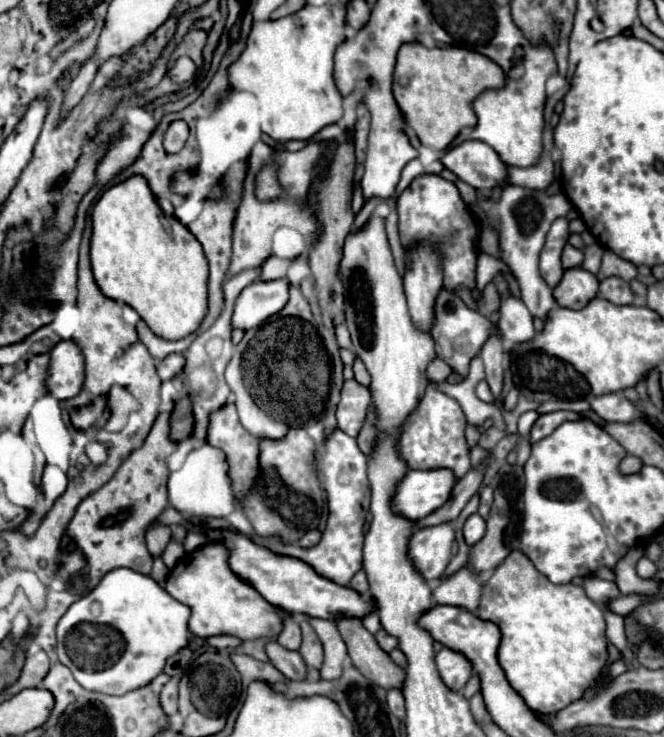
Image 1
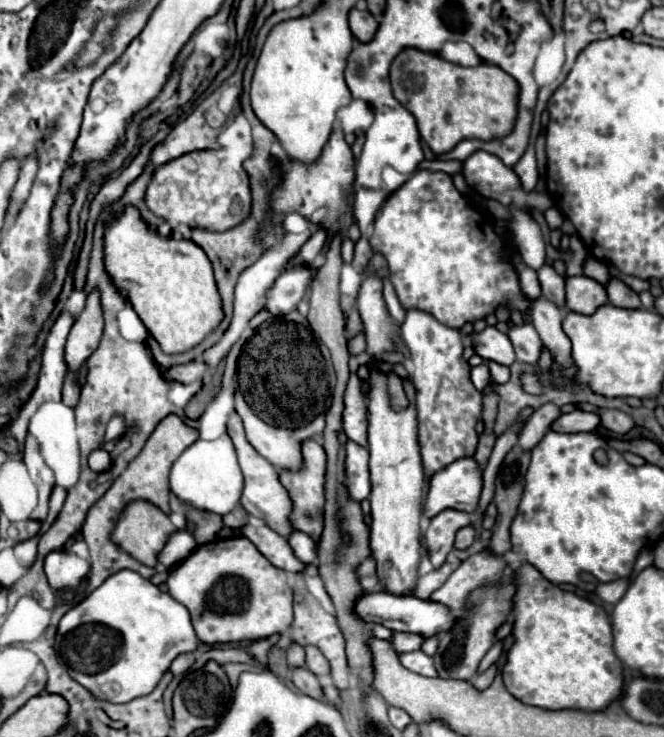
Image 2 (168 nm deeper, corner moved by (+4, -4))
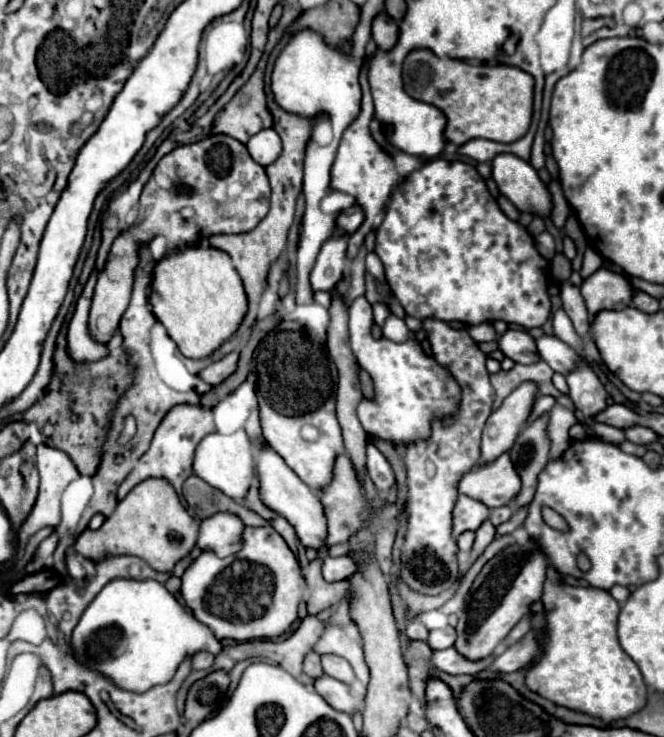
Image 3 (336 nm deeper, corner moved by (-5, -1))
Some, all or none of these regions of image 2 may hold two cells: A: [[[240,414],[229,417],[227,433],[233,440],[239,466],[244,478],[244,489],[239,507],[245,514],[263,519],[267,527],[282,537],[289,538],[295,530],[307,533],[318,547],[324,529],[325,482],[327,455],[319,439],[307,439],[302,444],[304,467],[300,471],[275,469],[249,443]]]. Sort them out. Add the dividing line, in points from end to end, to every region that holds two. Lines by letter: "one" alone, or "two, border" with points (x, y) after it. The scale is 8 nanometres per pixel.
A: two, border (278, 470), (279, 480), (292, 500), (292, 511), (289, 519), (295, 529)

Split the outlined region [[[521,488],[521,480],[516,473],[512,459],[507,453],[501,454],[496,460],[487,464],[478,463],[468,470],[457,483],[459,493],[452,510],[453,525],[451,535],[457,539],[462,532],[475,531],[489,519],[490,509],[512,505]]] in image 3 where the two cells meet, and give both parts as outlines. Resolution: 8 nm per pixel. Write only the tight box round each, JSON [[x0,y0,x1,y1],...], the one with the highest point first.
[[457,453,521,508],[451,494,490,539]]

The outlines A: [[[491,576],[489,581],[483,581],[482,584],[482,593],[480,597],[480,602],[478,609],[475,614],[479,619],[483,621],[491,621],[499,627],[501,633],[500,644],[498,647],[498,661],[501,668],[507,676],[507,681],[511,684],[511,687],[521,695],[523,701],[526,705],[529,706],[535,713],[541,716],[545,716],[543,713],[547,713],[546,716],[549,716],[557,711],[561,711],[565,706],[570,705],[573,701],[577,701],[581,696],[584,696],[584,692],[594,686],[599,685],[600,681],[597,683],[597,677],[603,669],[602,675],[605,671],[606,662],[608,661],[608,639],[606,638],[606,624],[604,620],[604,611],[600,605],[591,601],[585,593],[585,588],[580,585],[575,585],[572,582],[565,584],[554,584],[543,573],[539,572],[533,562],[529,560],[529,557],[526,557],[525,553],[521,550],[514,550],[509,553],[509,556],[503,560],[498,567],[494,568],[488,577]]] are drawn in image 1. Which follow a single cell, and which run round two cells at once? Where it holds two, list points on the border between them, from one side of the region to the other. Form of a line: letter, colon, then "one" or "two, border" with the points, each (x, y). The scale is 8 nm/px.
A: one

